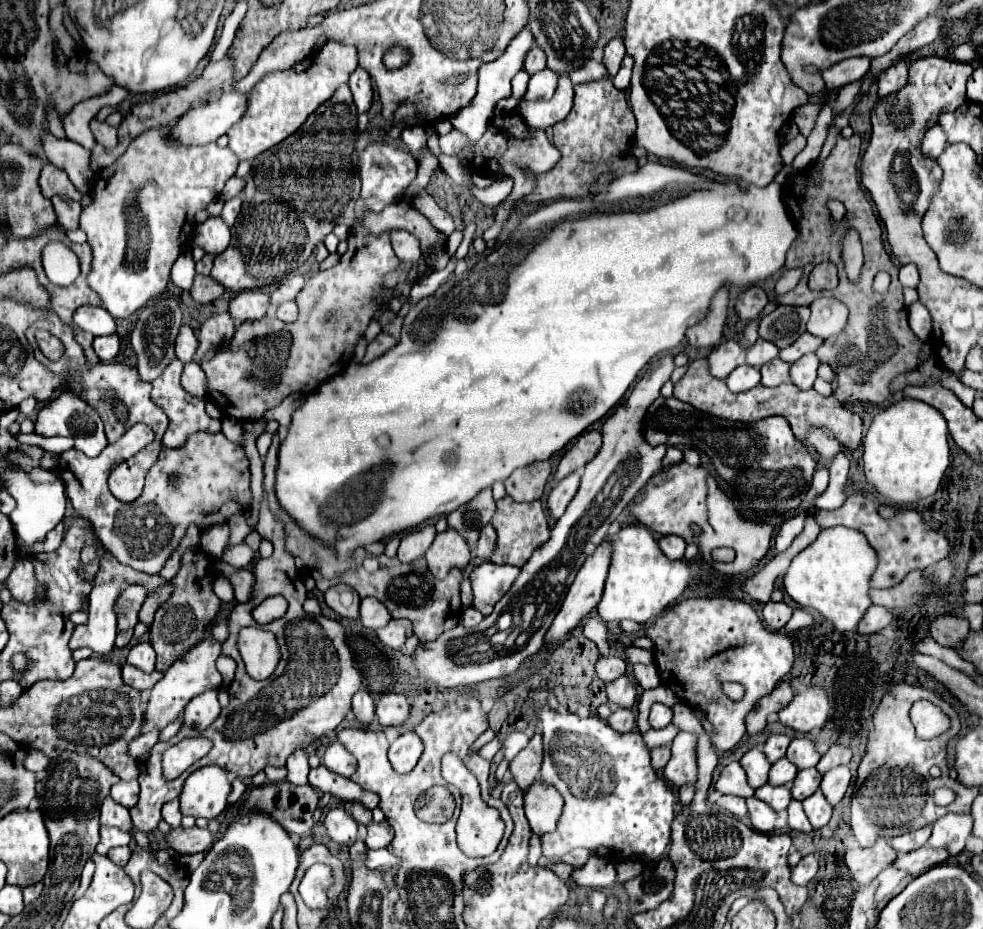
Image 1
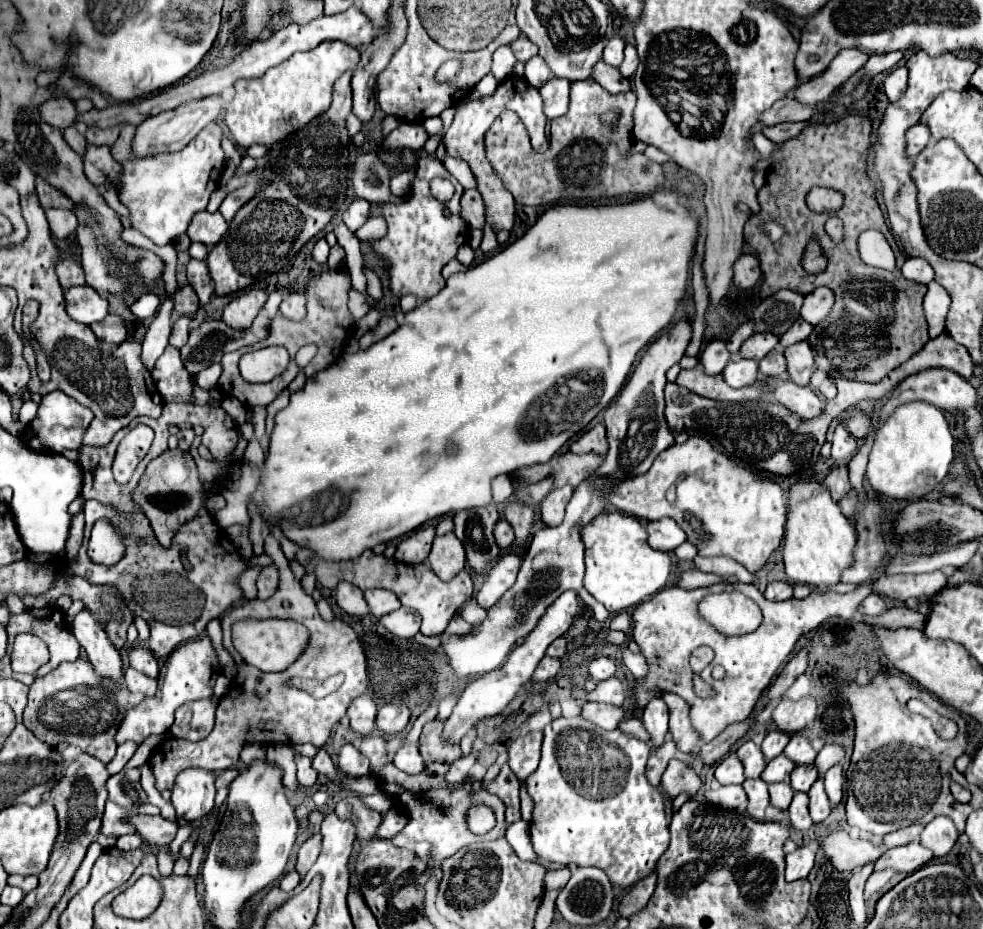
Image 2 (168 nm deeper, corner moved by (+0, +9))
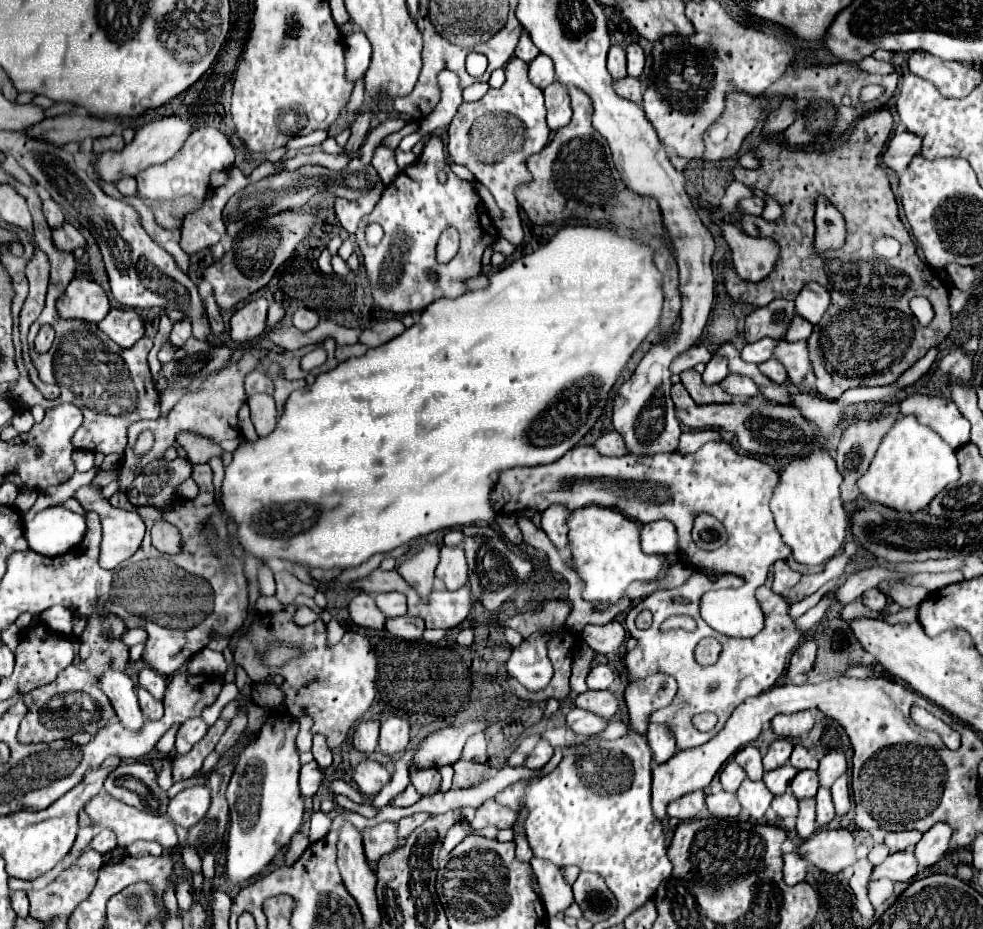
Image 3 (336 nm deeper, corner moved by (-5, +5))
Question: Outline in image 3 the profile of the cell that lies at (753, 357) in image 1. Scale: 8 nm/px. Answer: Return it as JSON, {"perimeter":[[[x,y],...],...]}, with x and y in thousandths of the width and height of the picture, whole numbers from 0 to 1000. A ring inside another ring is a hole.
{"perimeter":[[[775,364],[771,368],[765,368],[765,370],[759,370],[755,375],[755,388],[757,390],[767,390],[767,392],[775,392],[779,388],[785,385],[785,377],[787,372],[791,370],[791,366],[785,366],[785,364]]]}

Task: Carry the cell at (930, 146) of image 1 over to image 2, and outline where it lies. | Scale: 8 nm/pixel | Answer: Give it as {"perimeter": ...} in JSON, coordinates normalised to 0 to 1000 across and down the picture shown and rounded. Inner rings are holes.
{"perimeter":[[[933,133],[931,138],[925,138],[925,142],[923,142],[923,166],[927,170],[931,170],[933,164],[937,164],[945,155],[945,151],[947,151],[947,142],[943,136]]]}

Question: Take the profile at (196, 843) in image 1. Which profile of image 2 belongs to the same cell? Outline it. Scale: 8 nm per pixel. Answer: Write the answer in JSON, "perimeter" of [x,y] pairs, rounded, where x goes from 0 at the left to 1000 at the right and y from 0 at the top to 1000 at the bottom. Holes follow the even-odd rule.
{"perimeter":[[[135,878],[131,885],[139,891],[139,898],[158,911],[172,911],[178,902],[182,889],[174,883],[168,883],[166,878]]]}

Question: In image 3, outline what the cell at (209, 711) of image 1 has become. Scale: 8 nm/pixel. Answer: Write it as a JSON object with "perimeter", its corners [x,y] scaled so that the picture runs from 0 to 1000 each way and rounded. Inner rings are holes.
{"perimeter":[[[195,773],[195,775],[189,775],[181,790],[179,790],[179,809],[181,812],[189,812],[195,807],[195,803],[199,799],[203,799],[208,794],[208,790],[212,788],[212,781],[205,773]]]}

